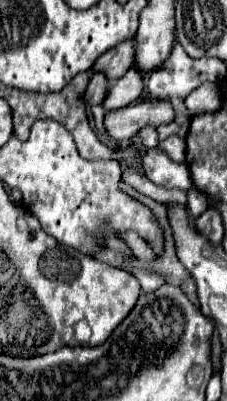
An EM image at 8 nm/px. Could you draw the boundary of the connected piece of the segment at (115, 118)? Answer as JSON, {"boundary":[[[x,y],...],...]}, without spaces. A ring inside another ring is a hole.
{"boundary":[[[145,100],[139,104],[129,104],[119,110],[105,112],[105,130],[115,140],[129,140],[137,130],[147,124],[161,126],[175,120],[175,110],[169,102]]]}

